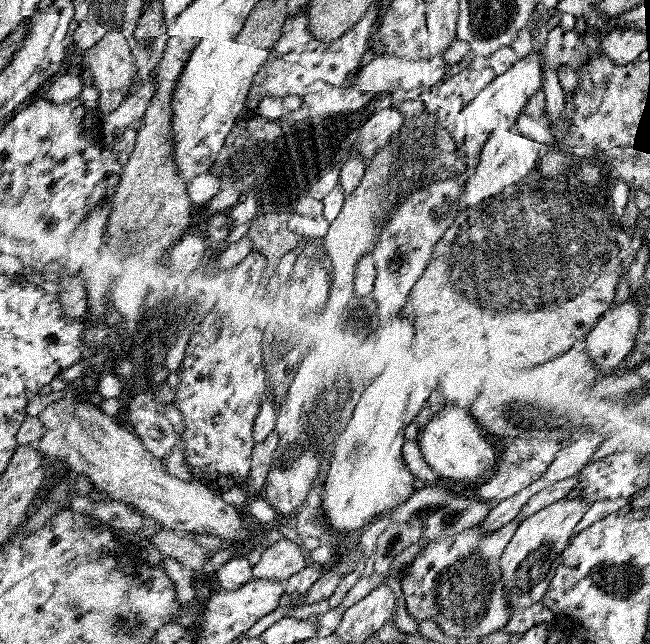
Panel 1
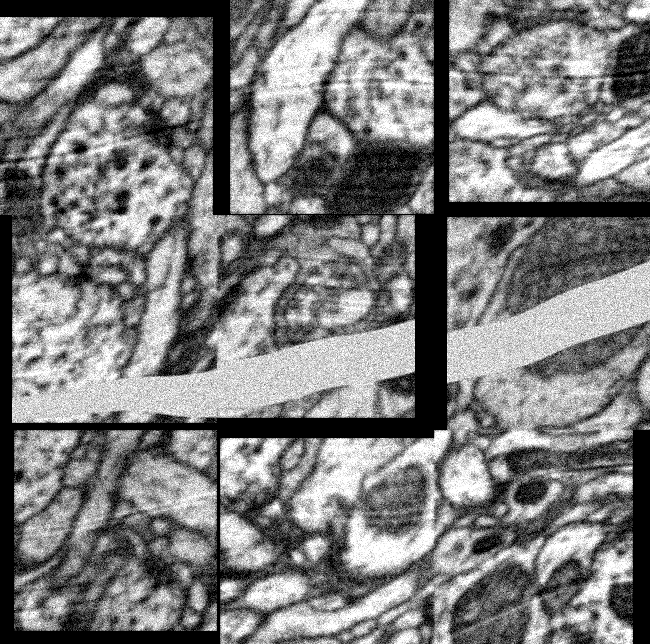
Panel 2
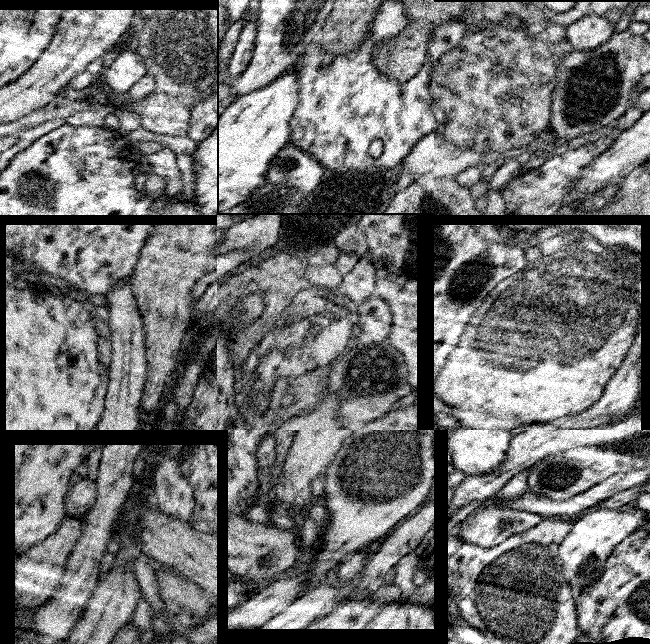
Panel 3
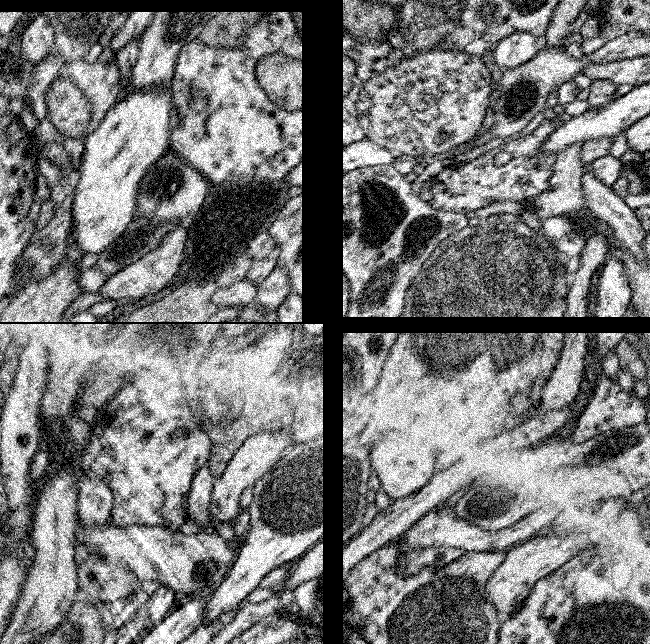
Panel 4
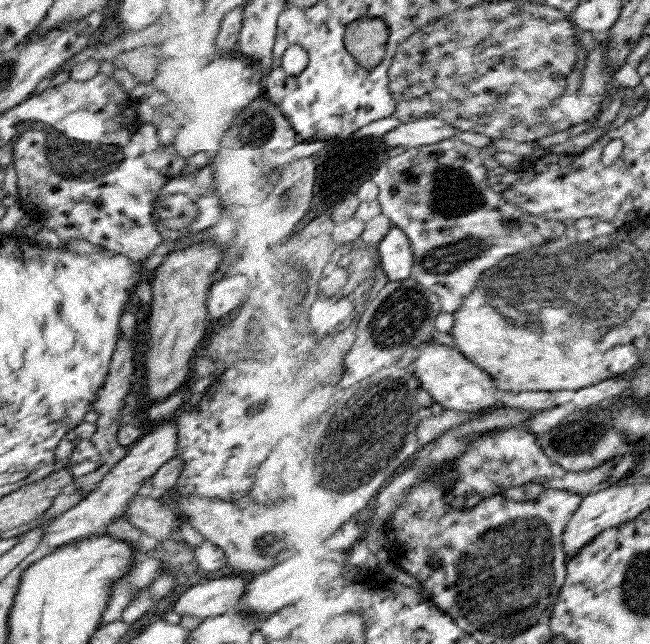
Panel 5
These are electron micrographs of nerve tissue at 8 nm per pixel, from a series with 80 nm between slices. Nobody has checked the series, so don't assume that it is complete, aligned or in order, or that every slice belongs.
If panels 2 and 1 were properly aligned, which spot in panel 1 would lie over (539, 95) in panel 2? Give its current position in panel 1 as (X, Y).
(412, 44)

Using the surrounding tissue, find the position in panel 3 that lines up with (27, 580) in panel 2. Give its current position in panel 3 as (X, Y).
(27, 619)

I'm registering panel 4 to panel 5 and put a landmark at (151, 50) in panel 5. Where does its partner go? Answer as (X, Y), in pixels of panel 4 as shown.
(49, 77)

